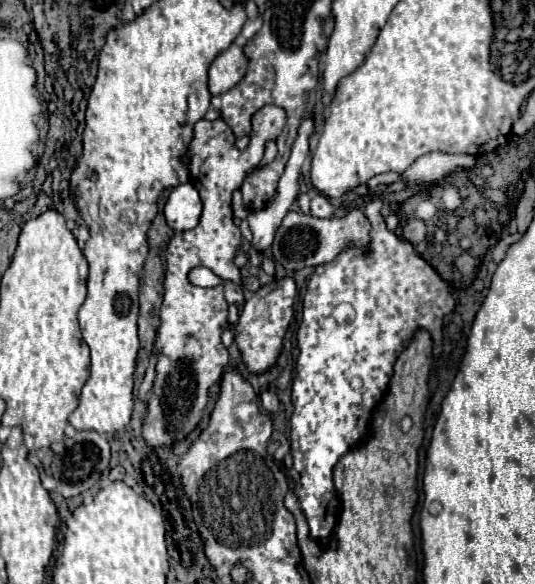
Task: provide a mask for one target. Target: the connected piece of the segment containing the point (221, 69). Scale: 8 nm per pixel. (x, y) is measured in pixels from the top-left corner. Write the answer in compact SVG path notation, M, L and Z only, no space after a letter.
M231 45L223 51L209 67L209 91L211 95L221 95L235 87L247 71L247 59L239 45Z

